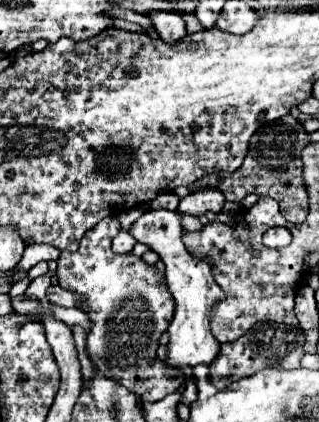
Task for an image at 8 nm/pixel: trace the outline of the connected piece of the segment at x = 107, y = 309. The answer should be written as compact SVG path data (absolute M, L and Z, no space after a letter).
M102 219L102 223L98 223L96 227L92 227L92 229L82 237L82 243L80 243L80 247L78 247L76 253L70 253L70 251L60 253L56 275L58 275L58 283L60 283L62 287L66 287L66 289L70 289L70 291L74 291L74 293L86 297L86 303L90 303L90 307L88 307L88 315L90 315L90 319L94 321L94 327L92 327L92 331L88 333L86 349L90 351L90 357L94 359L94 367L98 367L98 371L100 371L102 375L110 375L110 379L118 379L124 387L130 387L130 391L134 391L134 393L138 395L140 401L142 401L142 399L150 399L150 401L154 401L154 399L162 399L162 395L168 395L170 391L176 391L176 389L184 383L184 375L178 375L178 371L174 371L172 367L166 367L166 363L160 361L158 355L156 355L160 333L164 333L164 331L168 329L170 319L172 319L172 315L174 315L174 299L172 299L172 295L170 295L170 291L168 291L164 279L156 273L156 269L154 269L152 265L146 265L142 259L136 259L132 253L130 253L130 255L114 255L114 253L112 253L110 245L112 245L112 239L116 237L118 231L120 231L120 223L118 223L118 219Z

